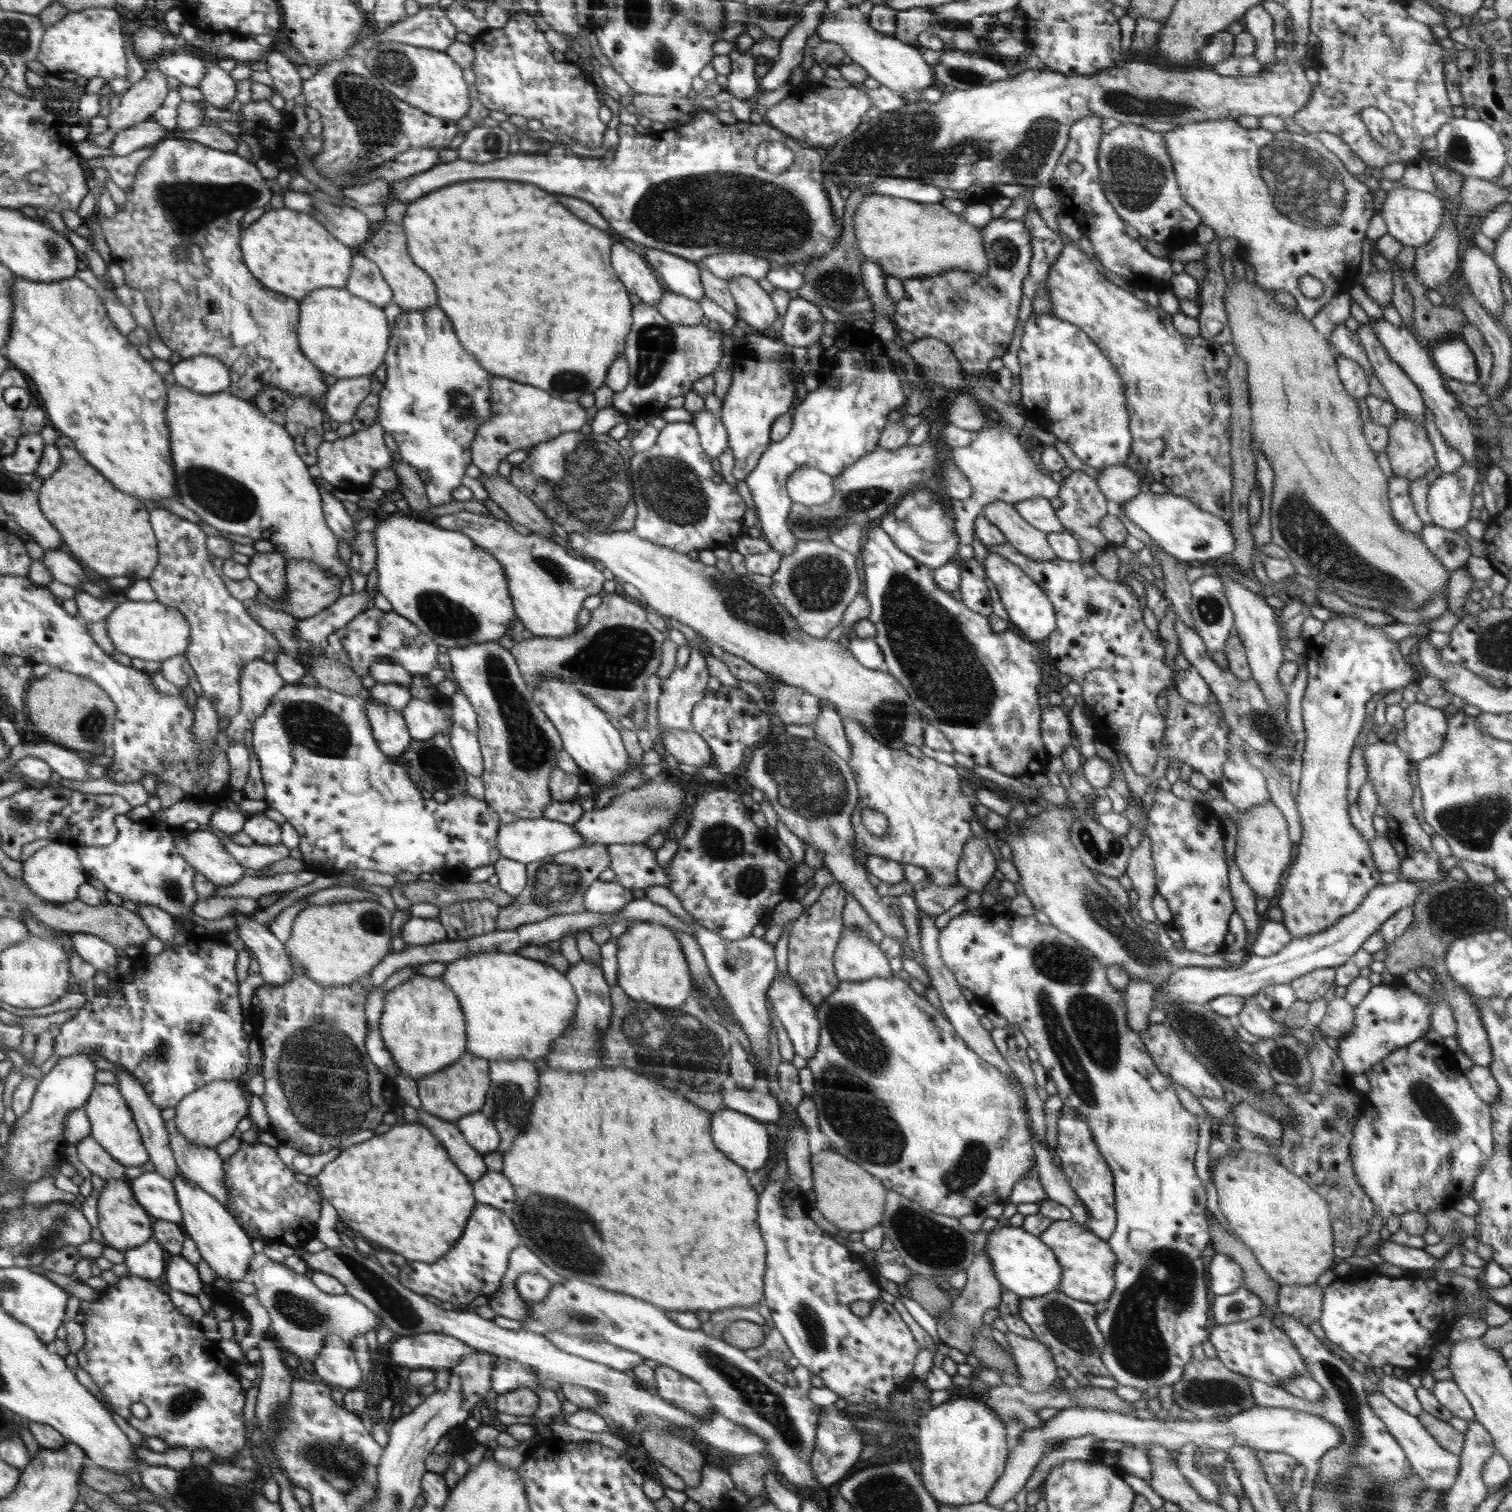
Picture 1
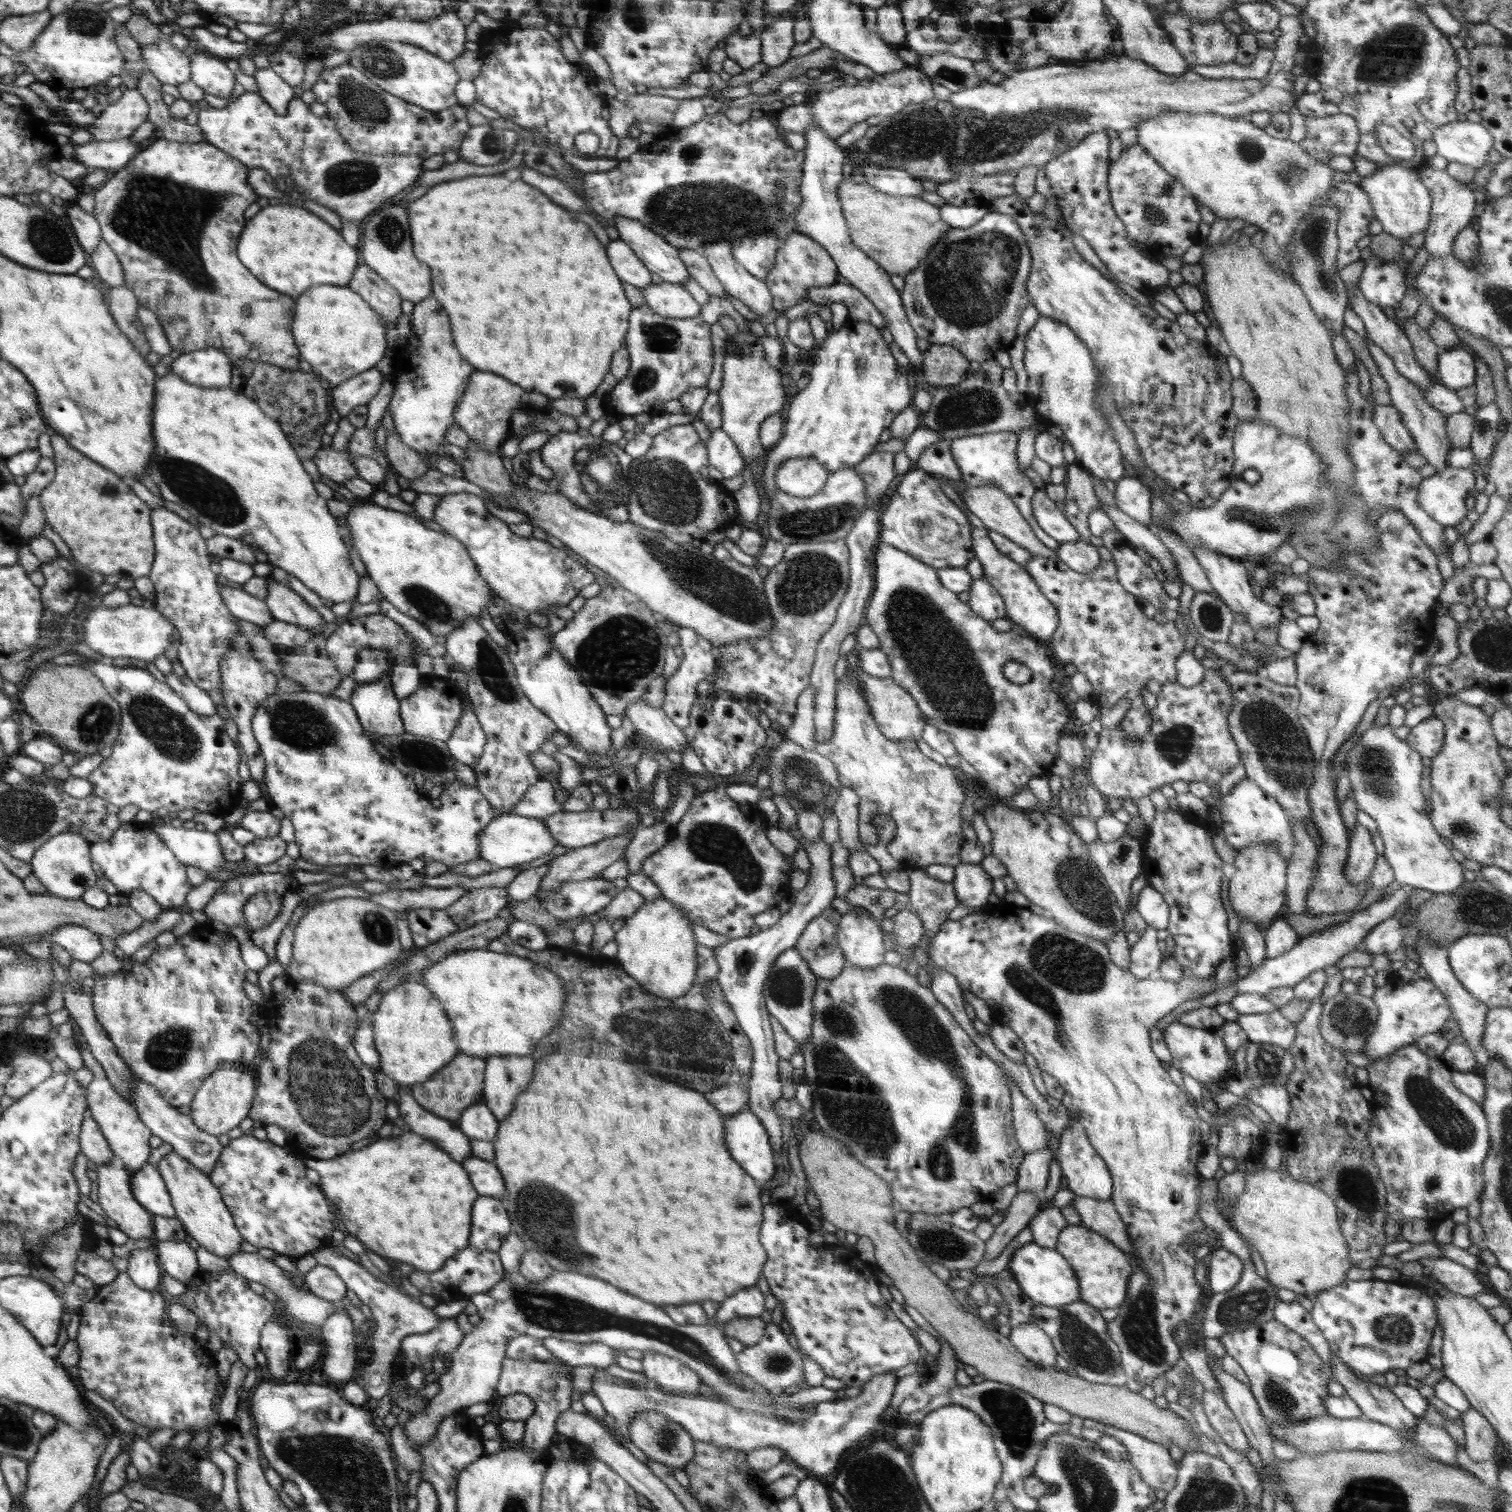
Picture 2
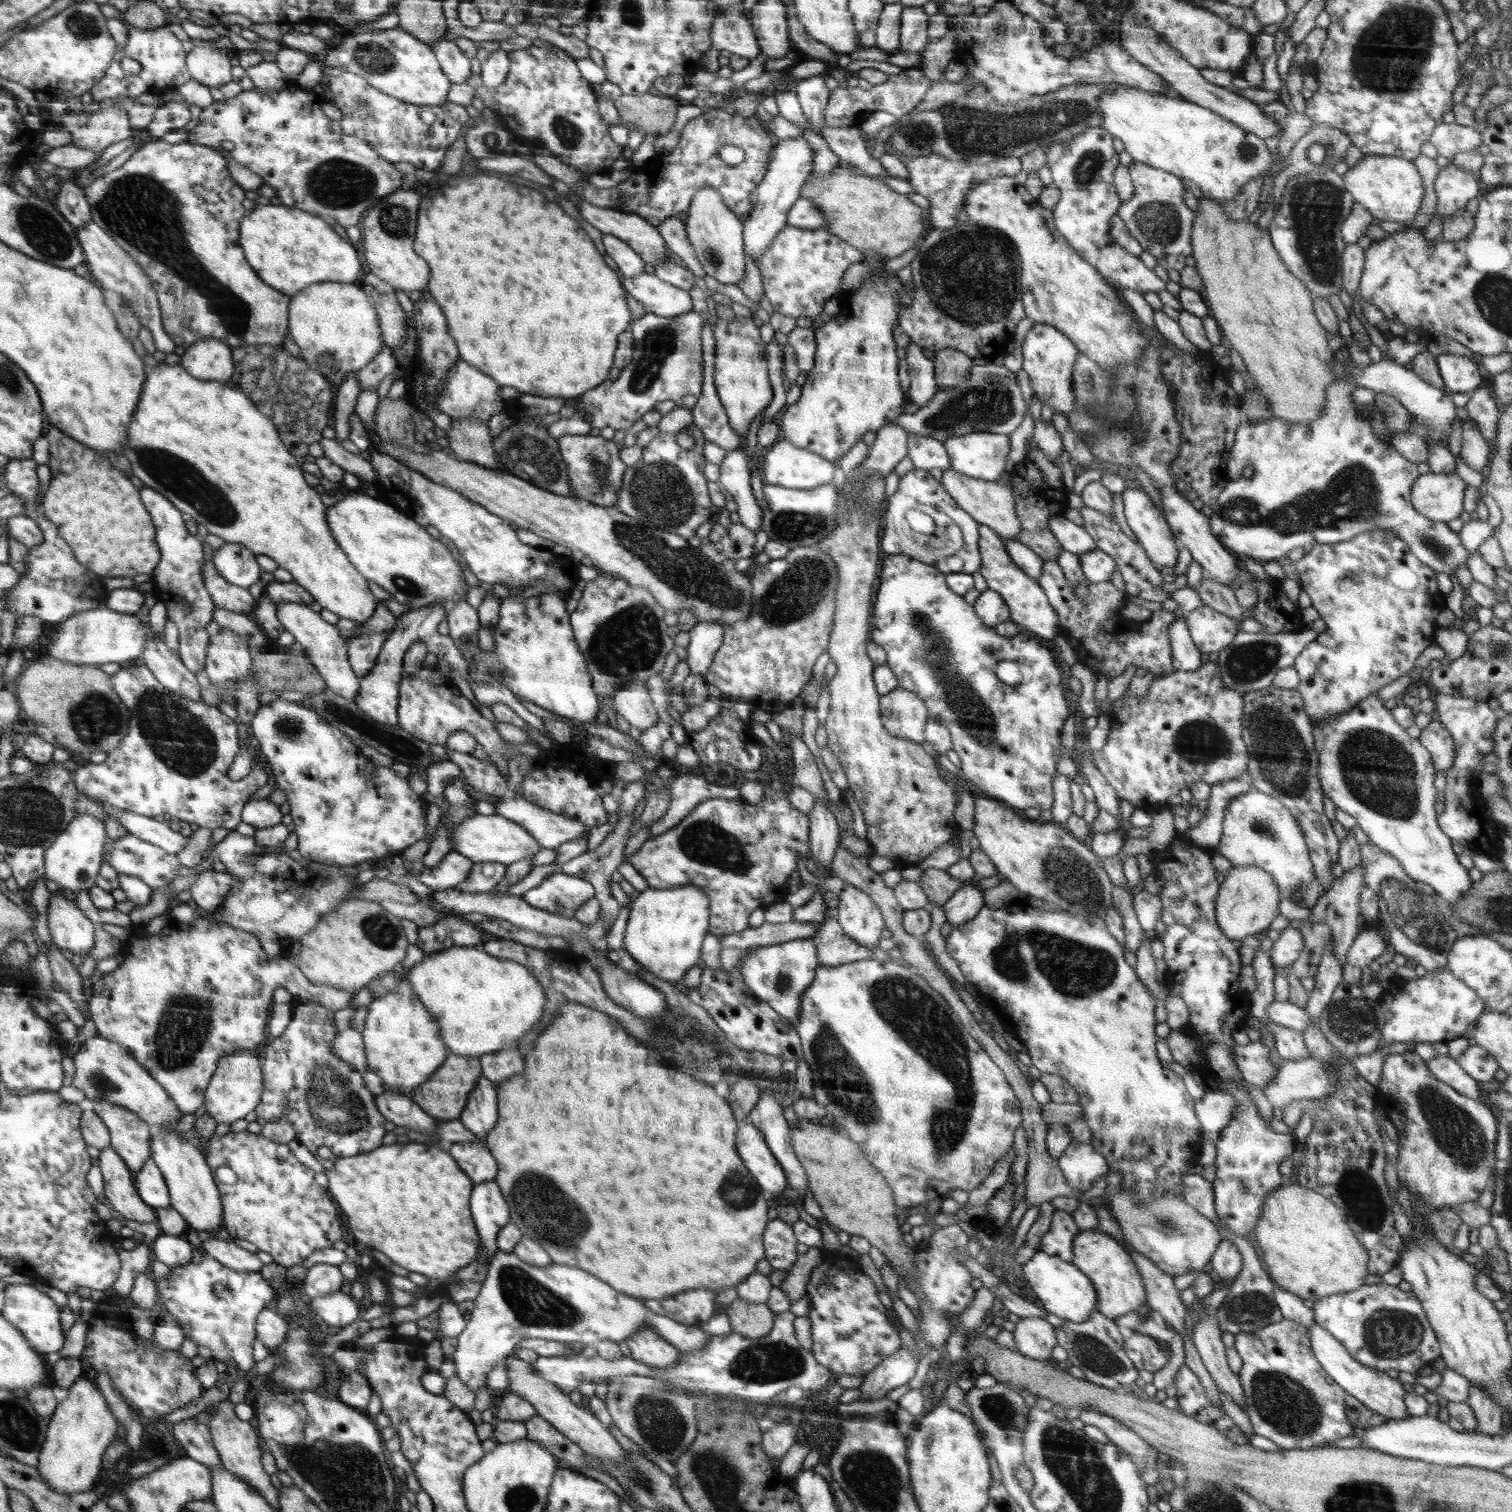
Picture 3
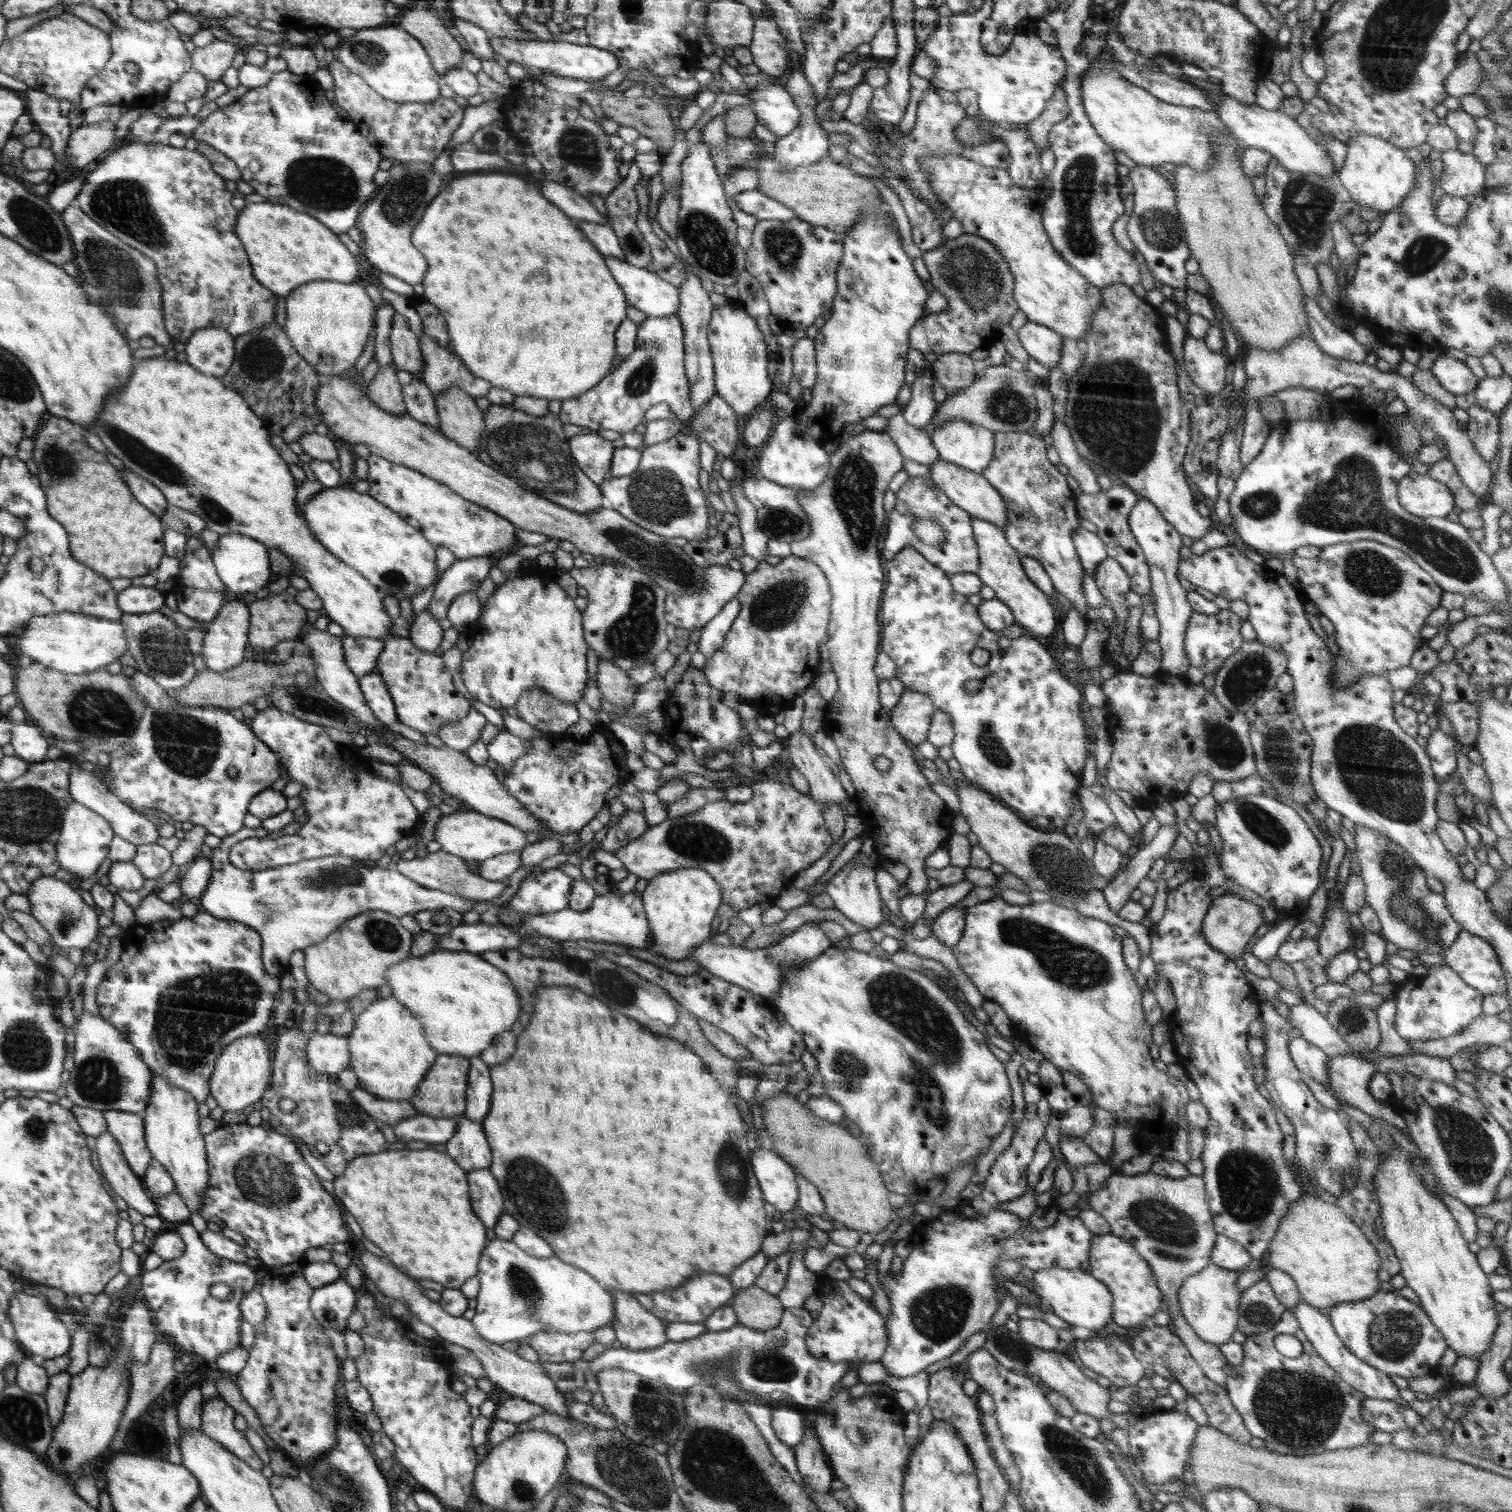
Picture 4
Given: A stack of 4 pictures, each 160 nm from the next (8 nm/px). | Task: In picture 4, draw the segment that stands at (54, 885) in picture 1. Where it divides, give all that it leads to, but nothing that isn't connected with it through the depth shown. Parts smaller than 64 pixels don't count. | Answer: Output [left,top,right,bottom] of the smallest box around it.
[57,799,114,879]

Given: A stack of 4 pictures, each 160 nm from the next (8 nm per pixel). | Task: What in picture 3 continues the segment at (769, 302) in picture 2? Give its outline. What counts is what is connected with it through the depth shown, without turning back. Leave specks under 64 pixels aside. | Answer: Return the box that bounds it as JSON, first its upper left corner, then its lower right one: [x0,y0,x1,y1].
[685,184,746,286]

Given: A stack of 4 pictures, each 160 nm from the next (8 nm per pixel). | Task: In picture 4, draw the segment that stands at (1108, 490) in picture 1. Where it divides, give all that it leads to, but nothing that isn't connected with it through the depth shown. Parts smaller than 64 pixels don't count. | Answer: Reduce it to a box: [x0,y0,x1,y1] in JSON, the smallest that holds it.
[1128,498,1193,676]

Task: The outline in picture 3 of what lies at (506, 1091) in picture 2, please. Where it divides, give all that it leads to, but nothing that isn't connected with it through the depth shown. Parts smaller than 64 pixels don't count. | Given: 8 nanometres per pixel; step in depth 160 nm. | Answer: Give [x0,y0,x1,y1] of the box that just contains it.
[479,1051,524,1084]

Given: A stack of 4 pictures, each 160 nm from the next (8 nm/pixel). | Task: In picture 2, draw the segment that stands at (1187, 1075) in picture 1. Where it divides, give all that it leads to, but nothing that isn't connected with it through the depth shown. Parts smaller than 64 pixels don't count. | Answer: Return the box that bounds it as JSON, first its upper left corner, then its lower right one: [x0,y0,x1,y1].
[1163,1020,1234,1087]

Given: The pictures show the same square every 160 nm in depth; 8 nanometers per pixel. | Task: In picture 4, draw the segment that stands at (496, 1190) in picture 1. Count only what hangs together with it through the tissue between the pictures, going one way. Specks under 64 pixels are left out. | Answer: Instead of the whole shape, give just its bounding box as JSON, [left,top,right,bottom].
[446,1115,494,1172]

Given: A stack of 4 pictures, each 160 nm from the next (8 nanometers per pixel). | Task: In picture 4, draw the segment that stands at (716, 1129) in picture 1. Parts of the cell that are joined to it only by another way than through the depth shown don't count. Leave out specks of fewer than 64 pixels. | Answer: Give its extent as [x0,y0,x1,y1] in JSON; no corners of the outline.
[751,1147,798,1215]

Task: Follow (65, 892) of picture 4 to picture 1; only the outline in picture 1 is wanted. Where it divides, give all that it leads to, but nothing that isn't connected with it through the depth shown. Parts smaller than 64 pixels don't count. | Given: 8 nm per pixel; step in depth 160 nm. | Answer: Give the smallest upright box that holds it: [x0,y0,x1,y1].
[71,933,118,972]

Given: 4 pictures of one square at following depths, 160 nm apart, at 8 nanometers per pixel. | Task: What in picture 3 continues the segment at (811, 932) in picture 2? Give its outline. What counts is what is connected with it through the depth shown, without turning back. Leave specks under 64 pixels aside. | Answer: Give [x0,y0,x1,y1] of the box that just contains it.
[811,915,894,967]

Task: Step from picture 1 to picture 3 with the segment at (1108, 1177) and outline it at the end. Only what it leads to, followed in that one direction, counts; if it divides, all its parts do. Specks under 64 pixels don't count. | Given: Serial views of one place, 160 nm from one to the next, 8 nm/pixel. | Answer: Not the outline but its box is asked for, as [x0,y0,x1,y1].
[1057,1140,1109,1191]

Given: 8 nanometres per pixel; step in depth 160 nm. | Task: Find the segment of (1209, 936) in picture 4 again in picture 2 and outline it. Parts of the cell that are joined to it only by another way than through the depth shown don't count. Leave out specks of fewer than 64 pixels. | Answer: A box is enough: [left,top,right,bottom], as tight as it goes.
[1228,843,1286,927]

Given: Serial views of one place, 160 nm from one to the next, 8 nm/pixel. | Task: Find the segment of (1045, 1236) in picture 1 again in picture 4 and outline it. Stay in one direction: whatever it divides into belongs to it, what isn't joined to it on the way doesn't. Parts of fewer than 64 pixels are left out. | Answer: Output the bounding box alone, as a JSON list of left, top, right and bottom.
[1088,1232,1161,1327]

